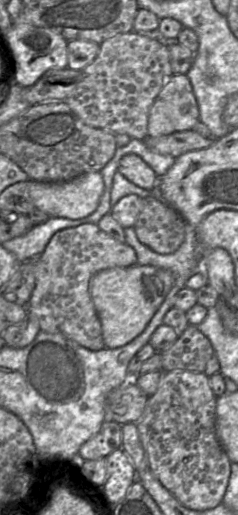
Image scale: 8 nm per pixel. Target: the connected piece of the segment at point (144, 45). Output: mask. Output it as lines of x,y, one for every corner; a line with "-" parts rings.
136,31
119,34
104,41
100,44
96,58
82,70
81,81
65,102
91,127
145,140
148,137
150,108
164,83
173,75
167,43
157,36

